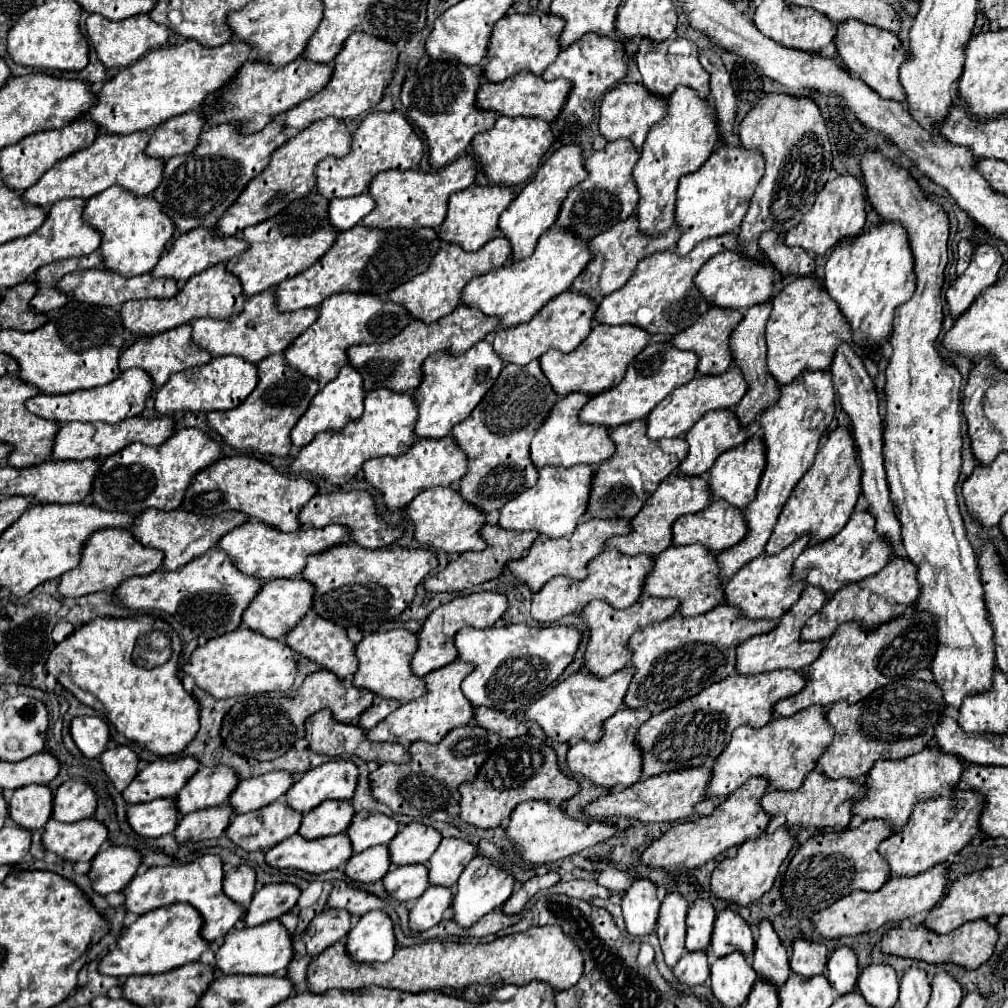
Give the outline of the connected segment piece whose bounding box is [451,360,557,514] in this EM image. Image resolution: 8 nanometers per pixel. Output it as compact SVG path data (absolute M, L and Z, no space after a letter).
M537 360L525 366L503 366L499 378L471 416L451 430L451 438L465 452L469 464L457 488L467 504L489 514L503 508L507 500L513 500L527 488L535 486L537 470L529 460L529 444L555 402L557 394L551 390Z

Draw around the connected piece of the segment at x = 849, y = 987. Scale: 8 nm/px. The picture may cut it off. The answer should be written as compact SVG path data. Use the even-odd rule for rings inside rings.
M837 948L827 962L827 978L837 994L849 994L857 986L859 966L851 948Z

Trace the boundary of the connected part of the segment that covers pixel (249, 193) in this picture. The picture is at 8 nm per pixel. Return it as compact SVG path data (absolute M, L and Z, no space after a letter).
M325 118L301 130L297 136L293 136L283 146L279 146L271 154L271 160L267 168L261 172L261 176L255 176L255 180L251 180L251 184L243 188L243 192L239 194L239 200L235 200L235 204L227 208L219 224L215 224L213 228L215 236L235 236L247 226L255 226L259 222L265 222L277 216L283 208L287 208L287 204L291 204L293 200L301 200L313 190L315 186L313 170L317 162L325 160L327 156L345 156L349 148L351 148L351 134L347 132L347 126L343 124L343 120Z

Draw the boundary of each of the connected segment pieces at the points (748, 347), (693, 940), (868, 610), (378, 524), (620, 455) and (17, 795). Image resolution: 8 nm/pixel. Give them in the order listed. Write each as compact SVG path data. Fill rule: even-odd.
M763 302L763 304L755 304L751 306L743 320L735 326L735 330L729 336L729 348L731 348L731 360L733 366L739 368L747 380L747 392L741 398L741 402L735 406L735 416L739 420L739 424L743 428L747 428L751 422L755 422L757 416L761 416L763 410L771 408L773 404L777 404L781 392L779 392L779 384L773 380L773 376L767 372L767 364L765 364L765 324L769 320L769 312L771 312L771 302Z
M697 900L687 912L687 950L689 952L709 952L713 934L715 910L709 900Z
M893 558L875 576L849 584L847 588L841 588L839 592L835 592L835 596L831 596L823 604L823 608L815 616L811 616L807 620L807 624L801 630L801 640L803 642L827 640L827 638L831 638L831 634L835 632L835 628L839 624L847 624L847 622L857 622L863 630L875 630L883 622L891 622L899 616L903 616L903 612L917 602L917 596L921 590L915 574L917 574L917 568L909 558Z
M333 492L333 494L315 494L299 512L299 522L301 526L313 526L313 528L323 528L329 524L341 524L349 528L349 536L351 540L361 546L361 548L383 548L391 542L395 542L403 532L405 532L405 524L399 524L397 528L387 526L385 522L381 522L375 514L375 504L369 492Z
M637 420L631 424L623 424L619 428L613 428L609 432L609 438L615 444L615 454L601 462L591 480L591 496L587 504L585 518L625 518L631 520L643 506L643 502L655 492L659 482L669 476L687 456L687 442L683 438L671 438L671 440L649 440L645 436L645 420ZM637 468L639 470L639 486L633 484L627 478L627 470Z
M47 786L17 788L9 800L9 818L25 830L41 830L51 816L53 792Z

